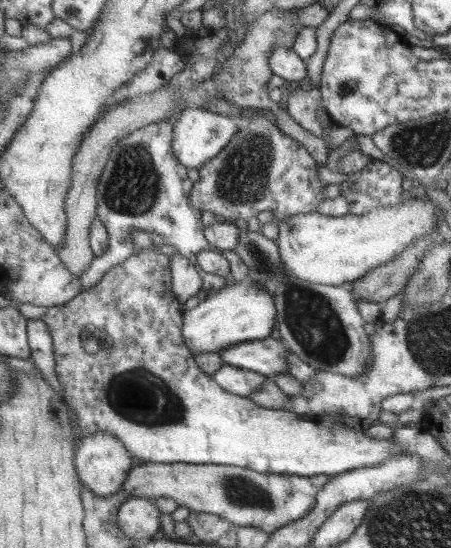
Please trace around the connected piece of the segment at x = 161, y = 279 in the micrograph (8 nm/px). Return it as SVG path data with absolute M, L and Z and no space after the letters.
M142 250L136 255L132 255L126 262L116 266L104 278L98 286L92 290L82 291L74 301L65 305L54 307L41 307L34 304L22 304L20 309L26 317L42 318L50 325L55 336L55 350L58 360L58 377L63 383L65 399L67 404L77 413L77 420L84 430L84 437L94 436L103 431L116 434L126 446L132 451L135 458L141 462L158 462L165 464L186 463L186 464L222 464L225 466L247 467L260 474L296 474L297 476L312 477L324 474L330 478L336 477L352 470L365 467L379 466L390 460L392 456L402 456L407 454L402 451L400 445L396 445L392 439L374 439L366 433L366 428L360 430L350 427L339 427L338 425L324 427L318 420L308 421L300 419L294 412L286 410L272 410L257 406L252 400L231 394L230 391L220 387L210 375L196 365L195 355L183 340L183 309L184 304L178 299L174 290L174 277L172 276L173 257L163 254L160 250Z

